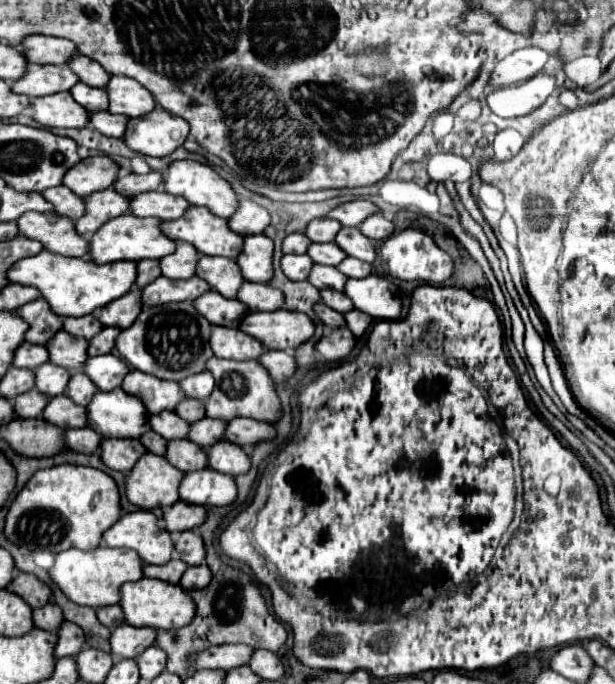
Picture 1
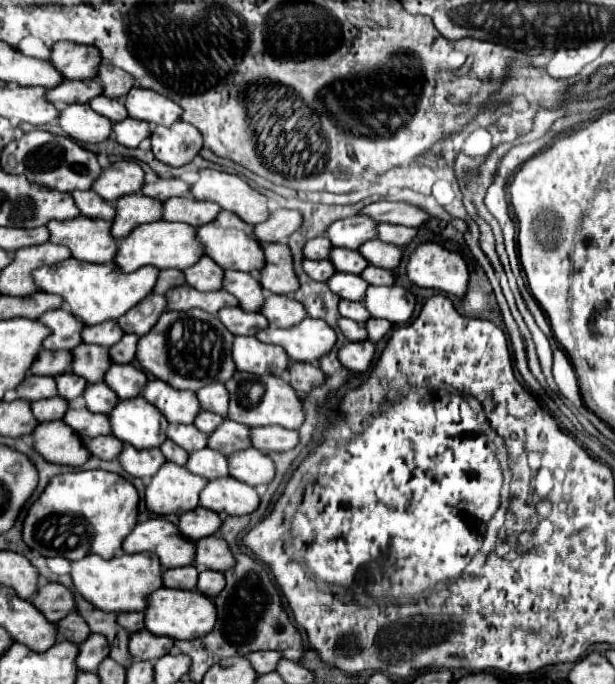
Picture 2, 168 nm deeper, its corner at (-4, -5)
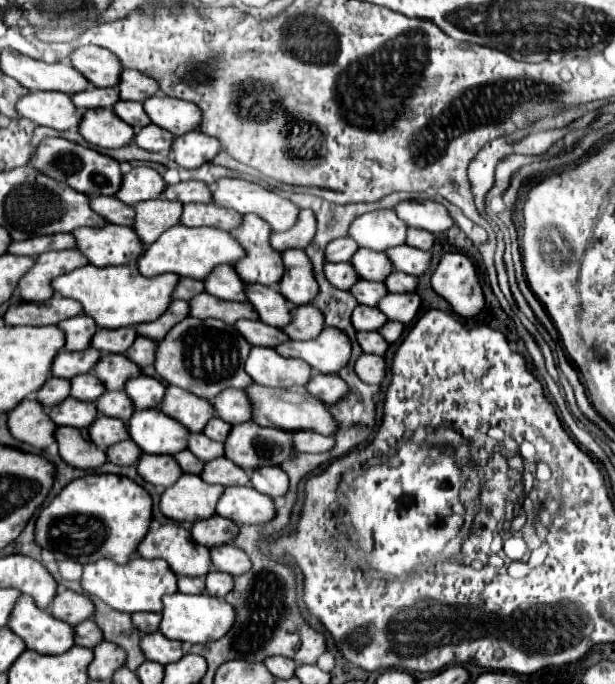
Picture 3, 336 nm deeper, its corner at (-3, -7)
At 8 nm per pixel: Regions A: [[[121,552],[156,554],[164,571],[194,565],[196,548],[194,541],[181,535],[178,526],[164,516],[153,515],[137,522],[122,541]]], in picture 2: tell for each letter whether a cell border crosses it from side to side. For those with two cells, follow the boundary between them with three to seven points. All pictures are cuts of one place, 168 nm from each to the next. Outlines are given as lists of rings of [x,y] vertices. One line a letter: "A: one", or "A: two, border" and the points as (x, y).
A: one

